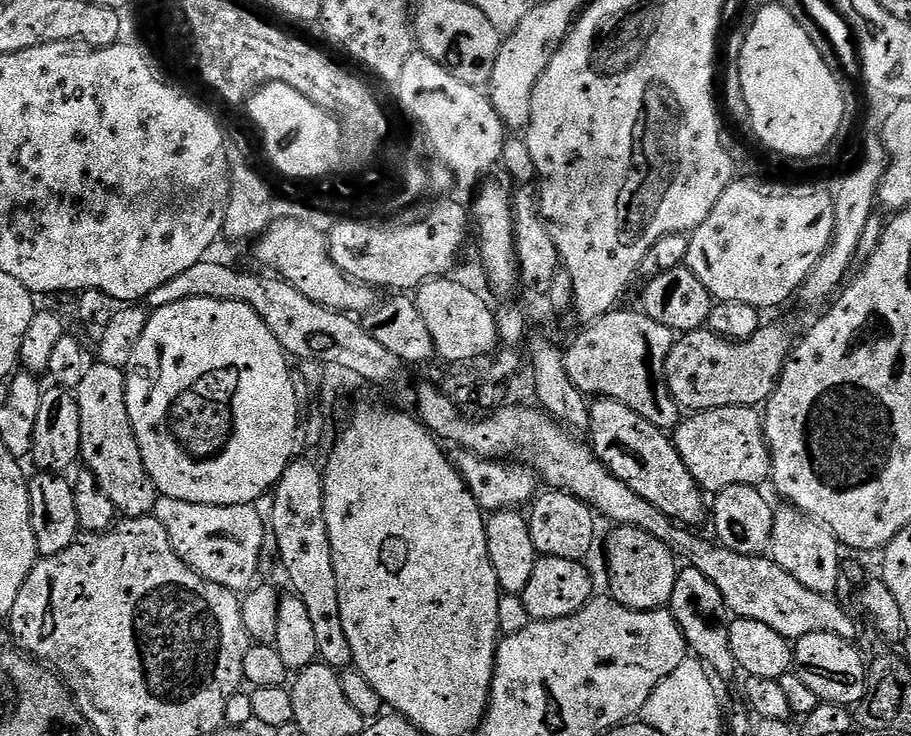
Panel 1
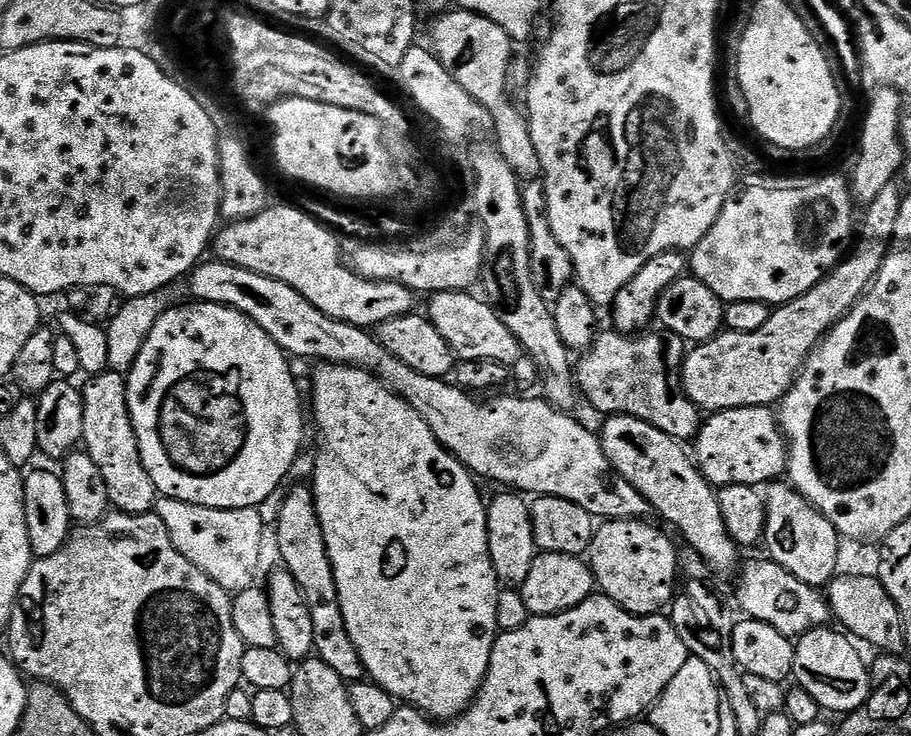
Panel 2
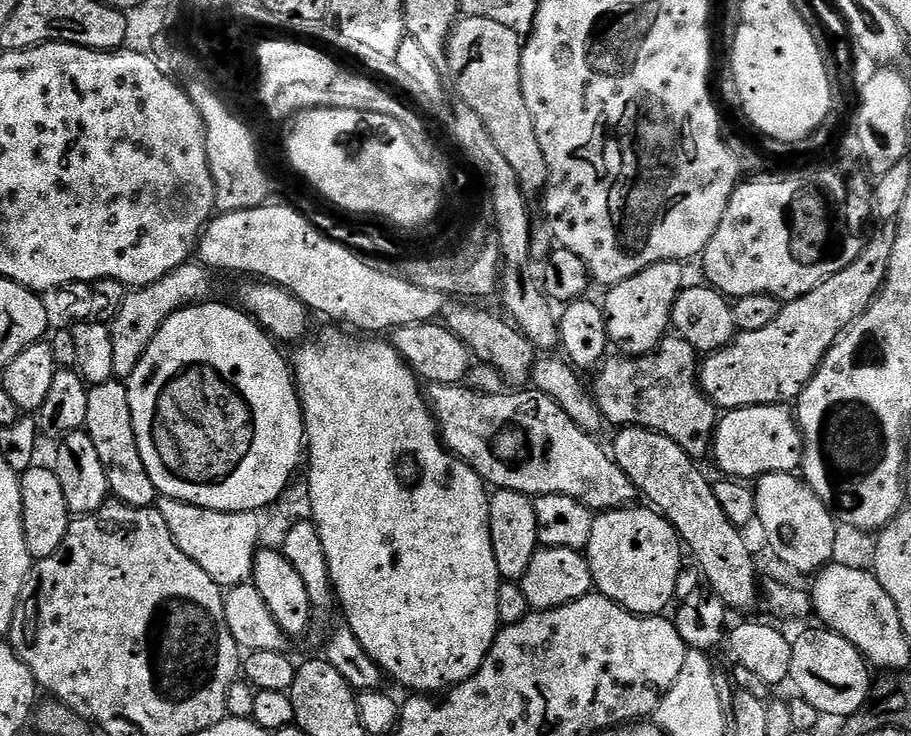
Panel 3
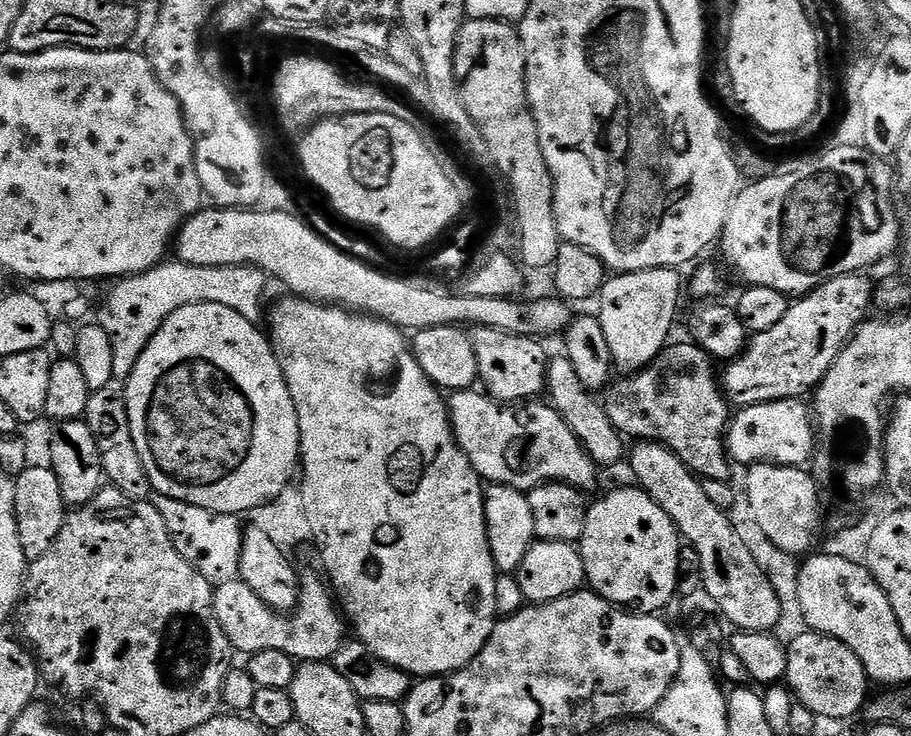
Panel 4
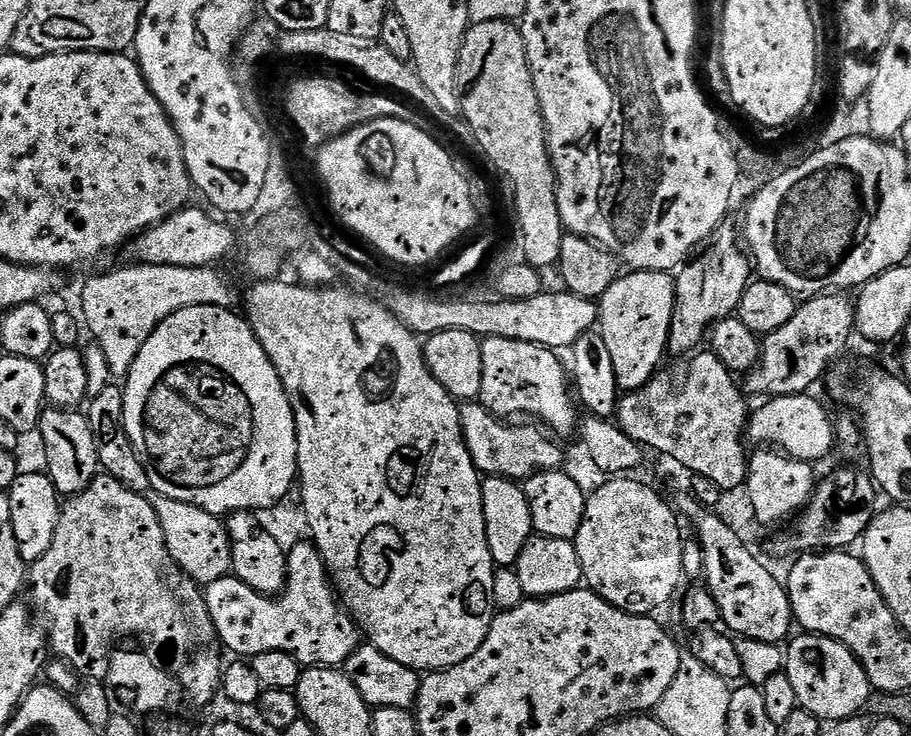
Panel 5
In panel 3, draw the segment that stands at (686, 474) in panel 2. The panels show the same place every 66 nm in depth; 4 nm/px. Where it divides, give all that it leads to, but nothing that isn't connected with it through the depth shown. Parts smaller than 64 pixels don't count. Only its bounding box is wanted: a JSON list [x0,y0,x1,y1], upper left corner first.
[610,428,762,609]

